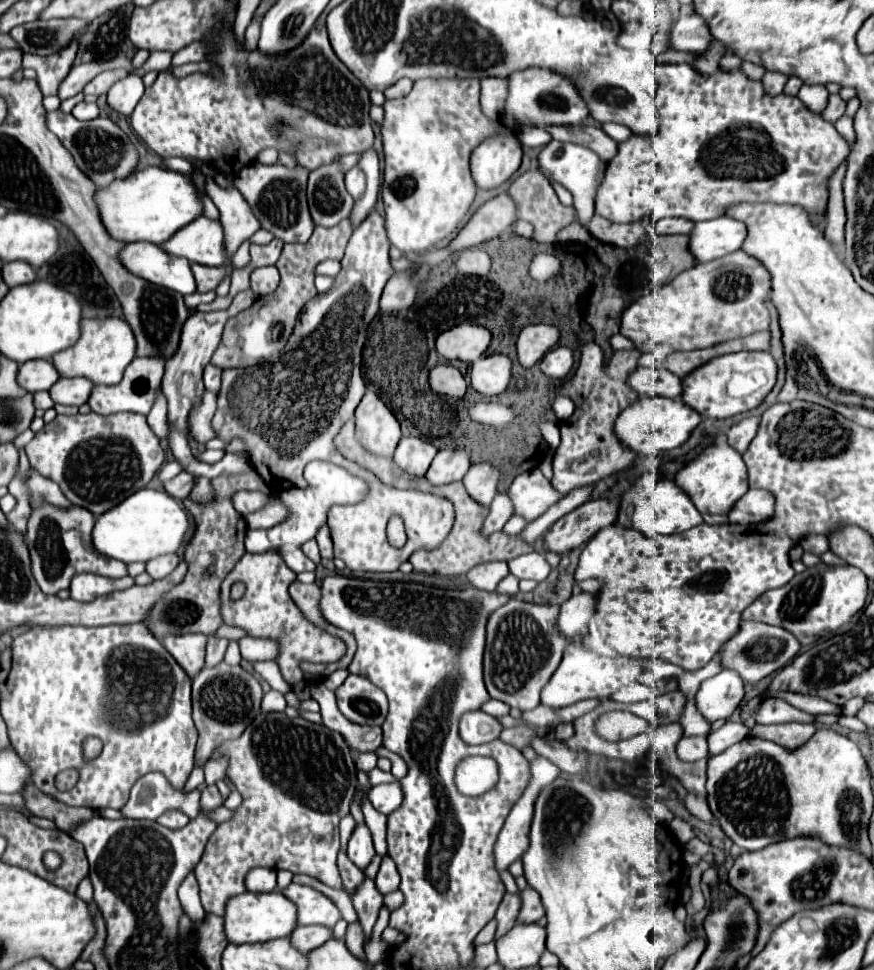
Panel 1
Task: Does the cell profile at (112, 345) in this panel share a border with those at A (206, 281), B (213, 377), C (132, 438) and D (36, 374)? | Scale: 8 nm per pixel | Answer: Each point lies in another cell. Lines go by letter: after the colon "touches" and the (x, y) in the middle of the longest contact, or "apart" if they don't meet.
A: apart
B: apart
C: apart
D: touches (56, 368)

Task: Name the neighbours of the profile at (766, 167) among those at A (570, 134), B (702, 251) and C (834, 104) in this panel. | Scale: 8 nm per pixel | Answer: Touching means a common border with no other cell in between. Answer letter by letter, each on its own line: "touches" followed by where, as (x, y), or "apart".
A: touches (614, 154)
B: touches (710, 218)
C: touches (825, 119)

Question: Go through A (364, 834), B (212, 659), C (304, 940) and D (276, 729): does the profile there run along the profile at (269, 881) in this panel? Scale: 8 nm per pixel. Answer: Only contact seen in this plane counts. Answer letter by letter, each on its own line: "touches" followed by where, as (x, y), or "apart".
A: apart
B: apart
C: apart
D: touches (252, 870)

